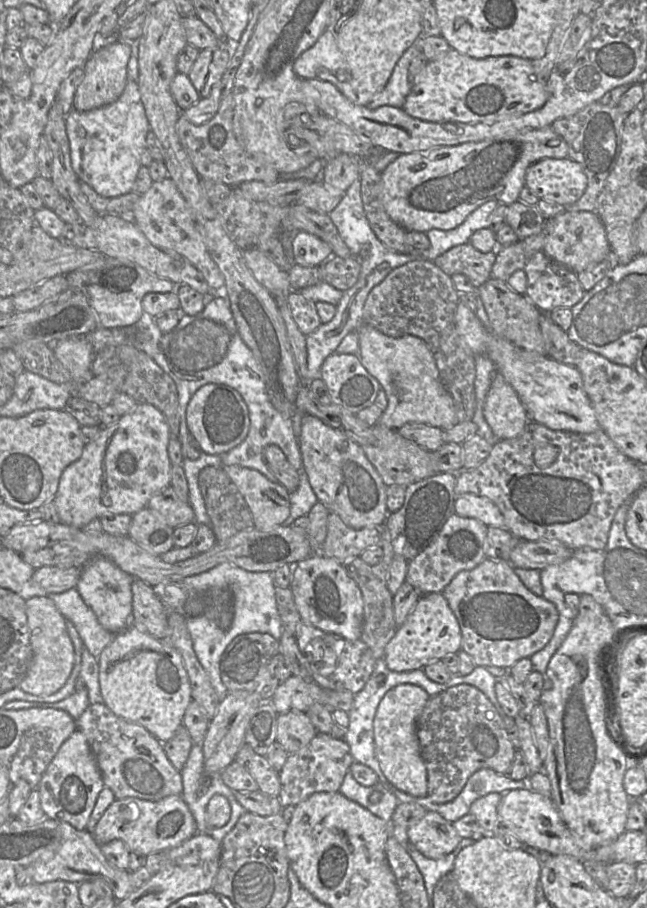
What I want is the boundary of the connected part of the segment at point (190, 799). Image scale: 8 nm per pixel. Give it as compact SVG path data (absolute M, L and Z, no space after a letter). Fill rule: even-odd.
M194 744L184 767L181 770L183 791L182 798L186 802L191 811L195 821L197 832L213 837L215 840L221 842L225 836L233 829L239 818L245 813L243 806L237 801L234 791L231 790L222 780L220 774L213 774L209 778L204 770L204 754L202 744ZM214 795L222 795L226 797L231 806L231 816L229 821L220 828L209 828L207 825L207 805L209 800Z

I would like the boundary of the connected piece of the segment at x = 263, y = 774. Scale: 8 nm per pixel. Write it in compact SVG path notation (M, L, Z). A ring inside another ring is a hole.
M244 742L234 760L243 765L256 780L258 791L278 796L280 792L279 772L271 766L265 756L255 753L251 746Z

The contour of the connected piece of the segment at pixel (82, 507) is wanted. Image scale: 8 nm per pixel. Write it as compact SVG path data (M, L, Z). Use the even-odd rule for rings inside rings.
M138 403L133 412L124 414L116 423L103 427L98 436L85 445L81 457L68 465L61 474L54 497L61 522L82 529L90 521L105 515L134 515L147 507L154 494L170 486L170 438L170 429L163 414L149 403Z

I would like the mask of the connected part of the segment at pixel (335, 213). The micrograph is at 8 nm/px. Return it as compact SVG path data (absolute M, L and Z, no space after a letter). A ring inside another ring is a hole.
M359 178L349 186L349 188L344 192L341 201L331 212L328 213L328 215L335 224L339 235L353 256L358 259L363 258L363 256L367 254L370 245L374 245L373 239L377 238L365 215L361 198L361 184Z

